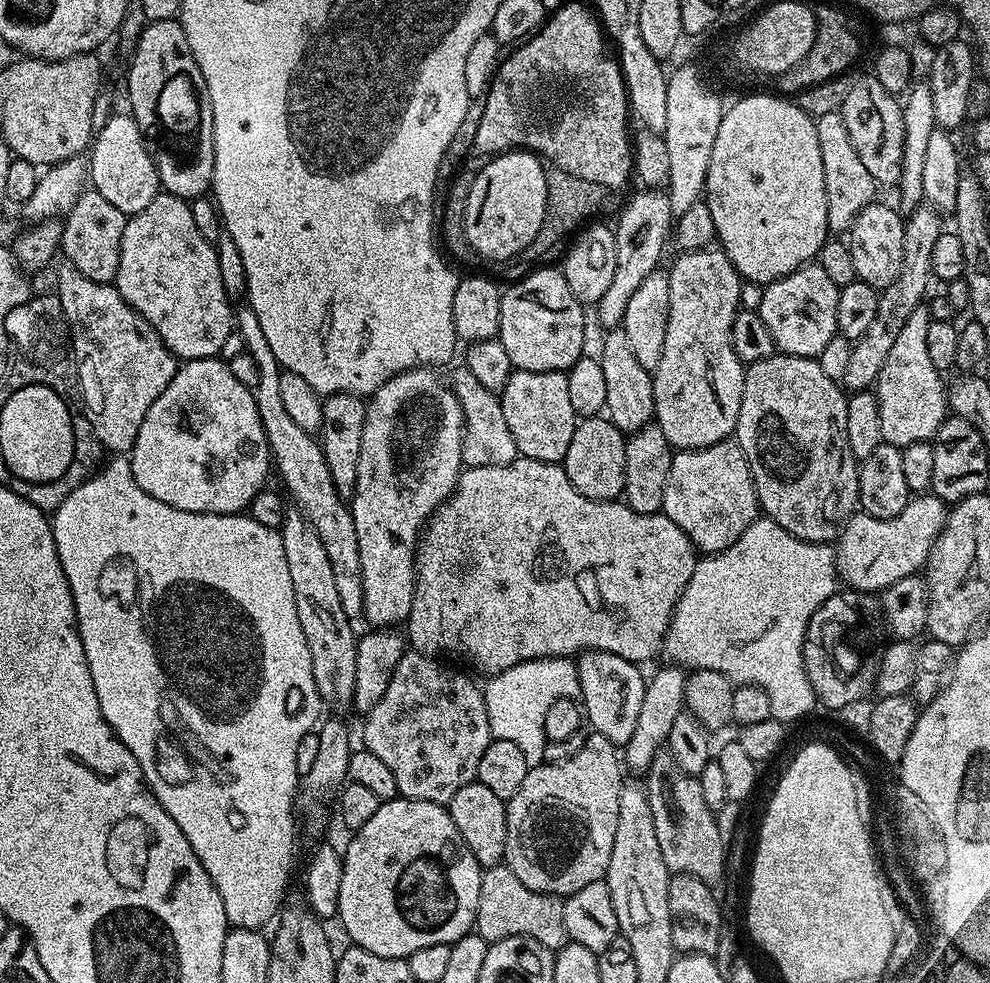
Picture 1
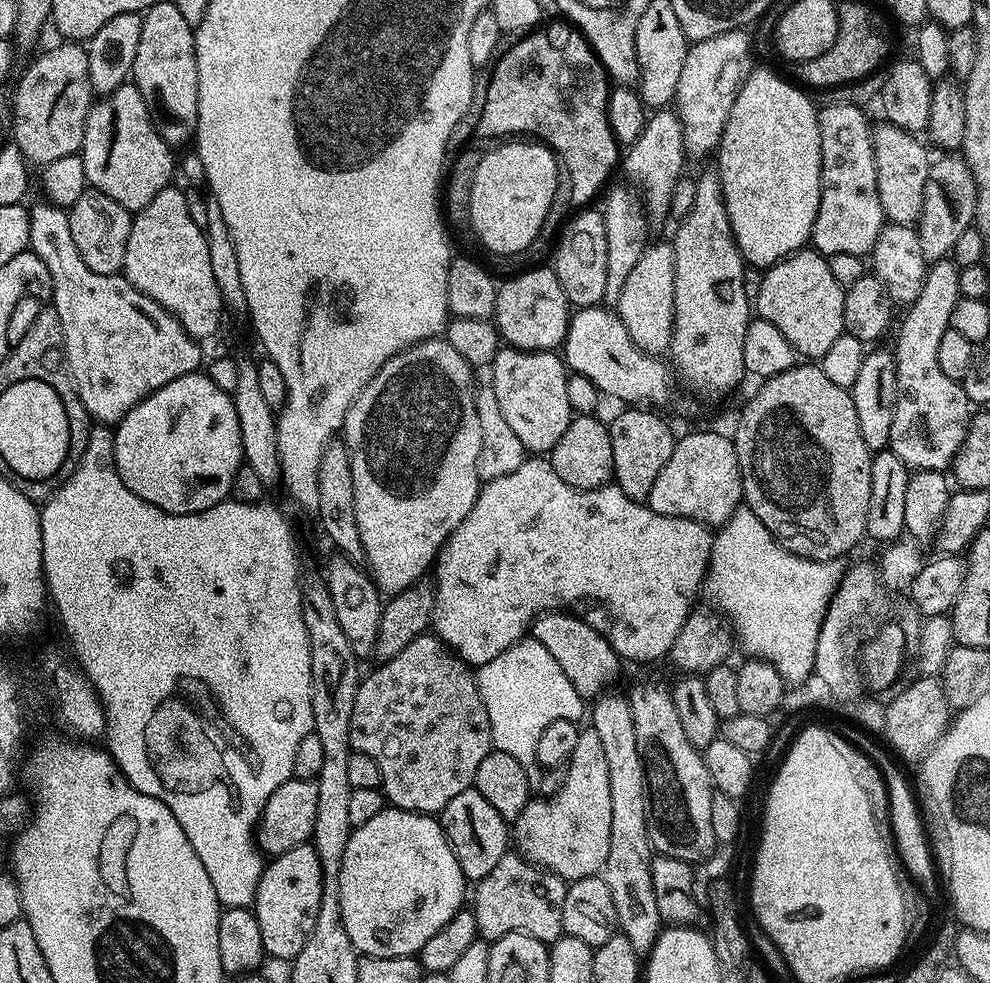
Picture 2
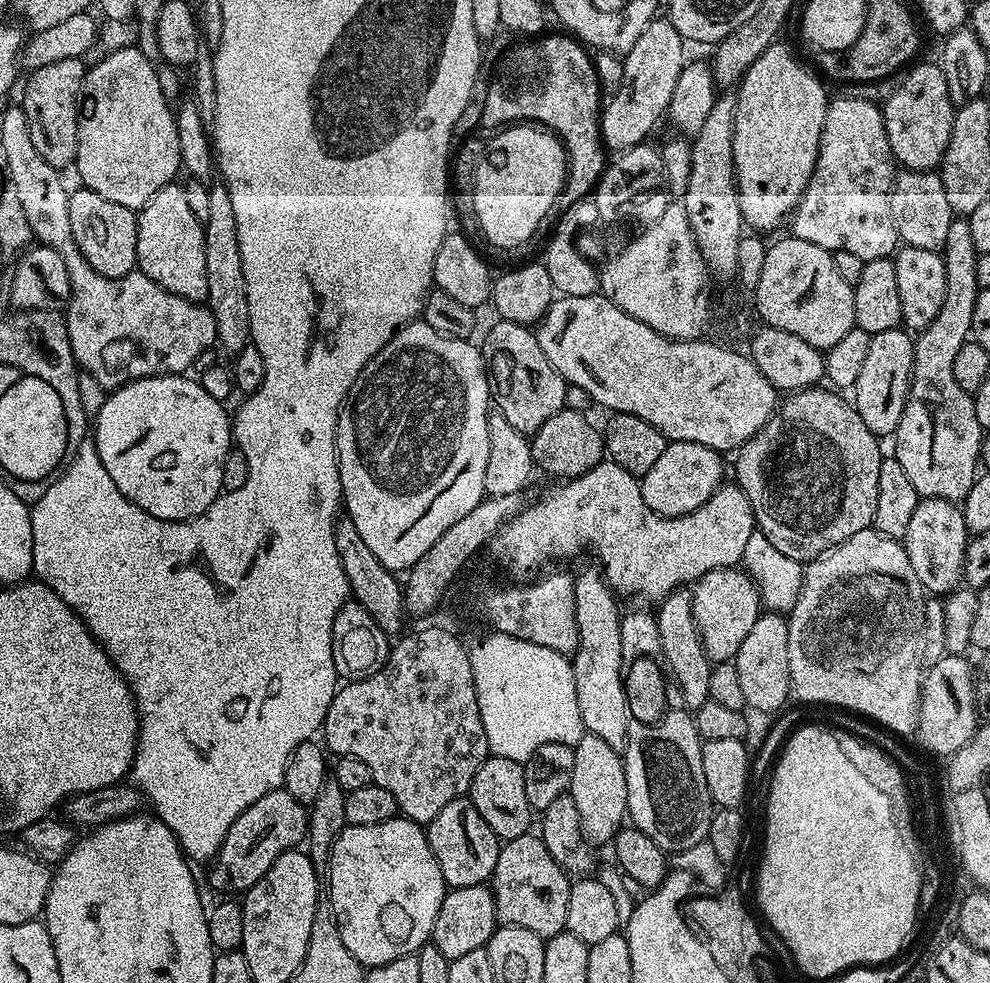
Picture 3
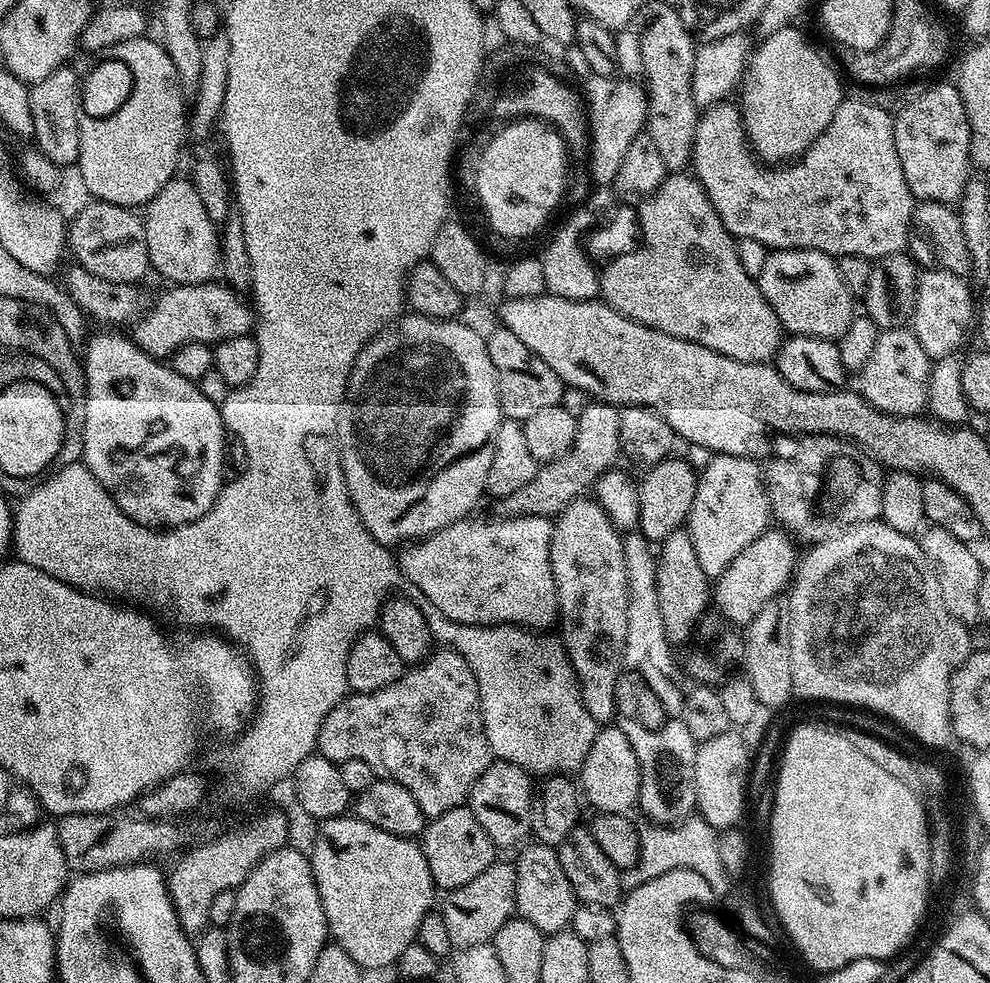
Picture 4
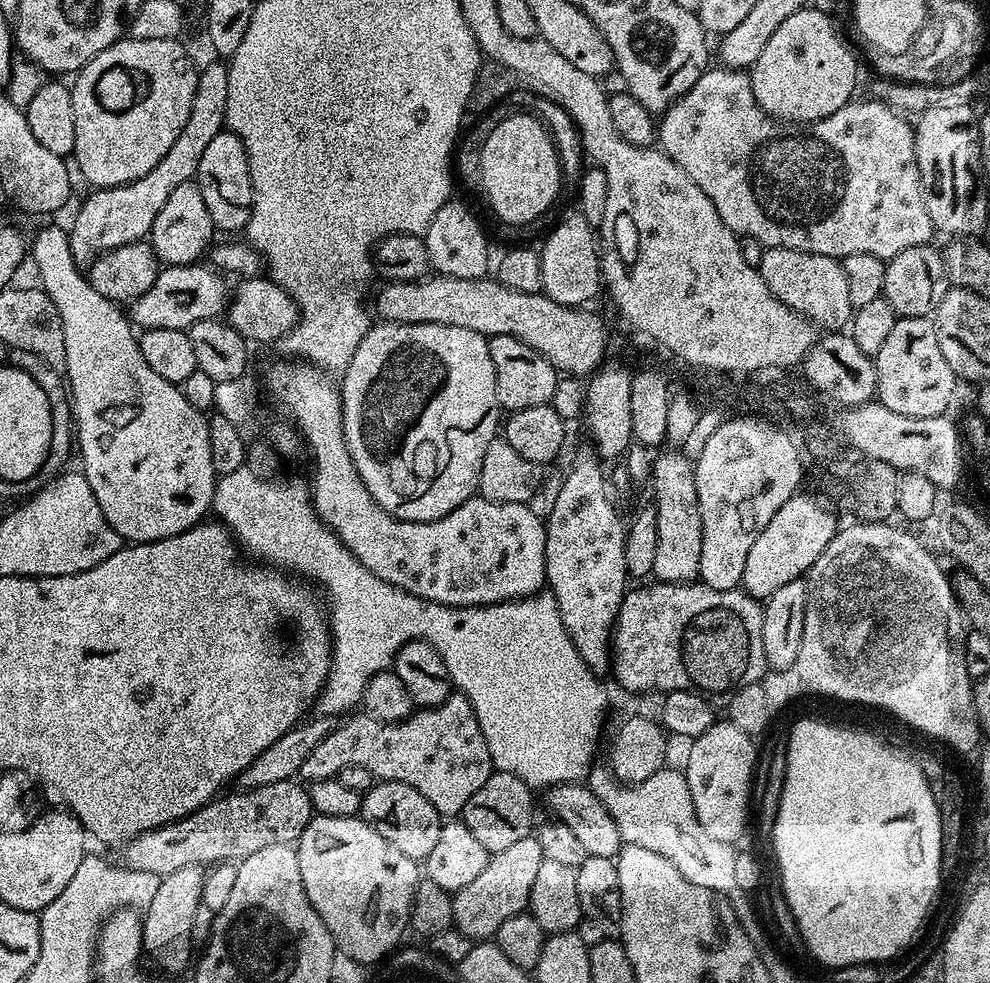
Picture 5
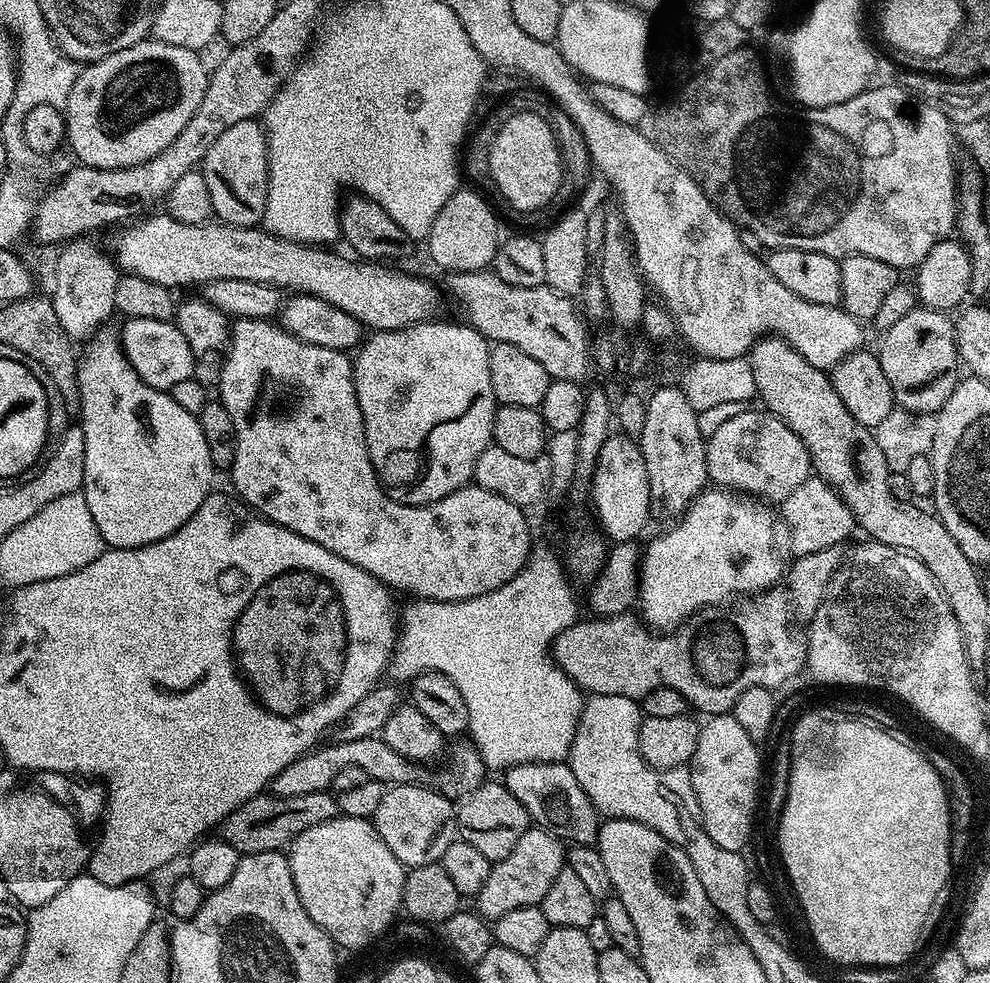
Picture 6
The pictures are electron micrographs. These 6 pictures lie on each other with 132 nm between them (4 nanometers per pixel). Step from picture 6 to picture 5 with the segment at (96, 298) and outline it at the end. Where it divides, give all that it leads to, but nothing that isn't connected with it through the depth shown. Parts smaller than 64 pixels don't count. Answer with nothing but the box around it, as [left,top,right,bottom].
[69,62,229,265]

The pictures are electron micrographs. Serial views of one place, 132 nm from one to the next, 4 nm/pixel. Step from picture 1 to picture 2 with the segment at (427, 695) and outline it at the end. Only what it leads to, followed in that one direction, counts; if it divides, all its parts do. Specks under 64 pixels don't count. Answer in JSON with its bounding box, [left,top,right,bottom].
[350,634,493,814]

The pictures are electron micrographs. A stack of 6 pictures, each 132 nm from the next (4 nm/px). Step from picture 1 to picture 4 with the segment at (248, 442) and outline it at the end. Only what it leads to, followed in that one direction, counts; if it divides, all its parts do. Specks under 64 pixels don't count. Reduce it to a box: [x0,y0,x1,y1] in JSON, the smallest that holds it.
[82,330,226,530]

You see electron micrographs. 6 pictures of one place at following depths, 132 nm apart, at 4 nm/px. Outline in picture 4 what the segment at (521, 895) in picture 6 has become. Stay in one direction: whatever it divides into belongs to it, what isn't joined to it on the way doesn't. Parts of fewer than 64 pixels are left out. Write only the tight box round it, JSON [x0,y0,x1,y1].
[442,862,516,949]

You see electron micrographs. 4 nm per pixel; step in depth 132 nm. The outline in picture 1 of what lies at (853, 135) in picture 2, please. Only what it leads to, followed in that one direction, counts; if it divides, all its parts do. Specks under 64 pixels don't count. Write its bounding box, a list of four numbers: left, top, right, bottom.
[815,113,878,234]

